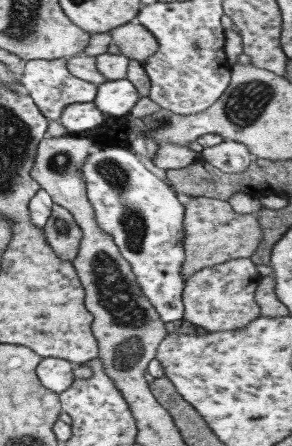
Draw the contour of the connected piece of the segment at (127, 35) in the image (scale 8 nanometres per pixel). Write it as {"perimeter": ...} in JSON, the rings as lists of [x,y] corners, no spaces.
{"perimeter":[[[128,22],[109,32],[114,40],[113,43],[120,48],[120,54],[129,60],[143,63],[158,50],[156,37],[143,25]]]}

